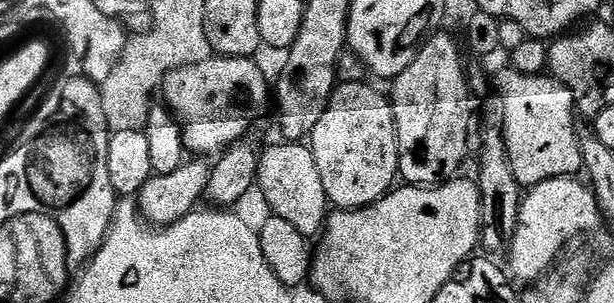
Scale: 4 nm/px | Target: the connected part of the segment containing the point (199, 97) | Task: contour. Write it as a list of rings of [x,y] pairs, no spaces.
[[[219,56],[199,65],[187,65],[173,70],[162,80],[162,103],[171,109],[175,123],[183,131],[183,147],[188,153],[207,158],[210,152],[222,153],[252,131],[251,123],[267,108],[267,76],[245,56]]]

